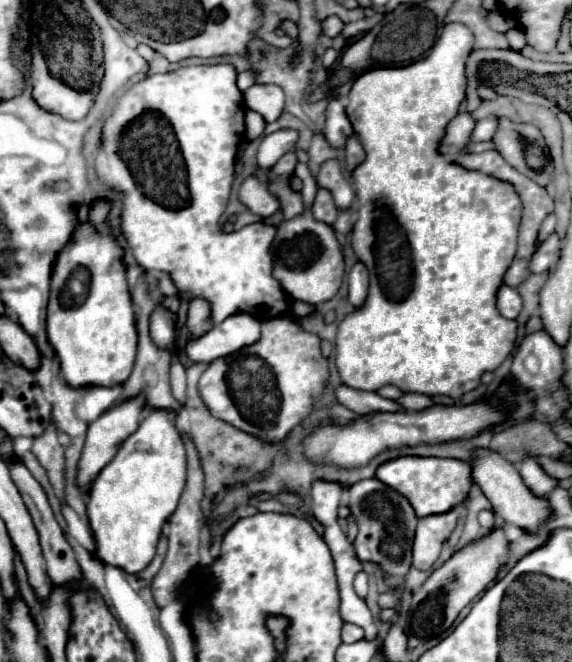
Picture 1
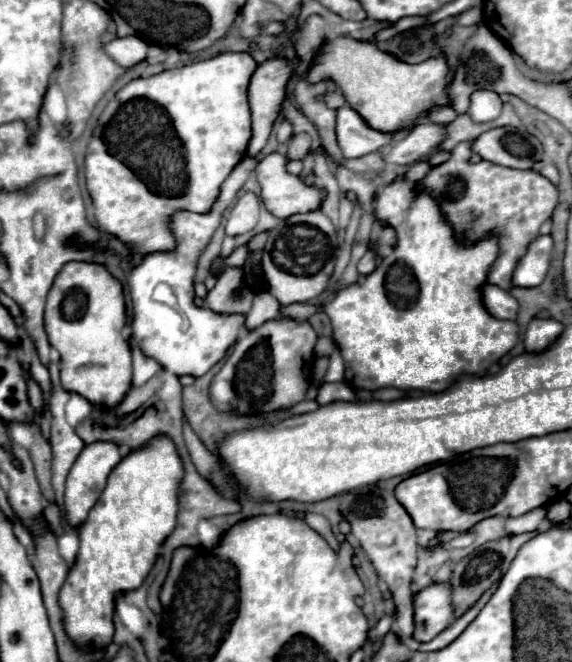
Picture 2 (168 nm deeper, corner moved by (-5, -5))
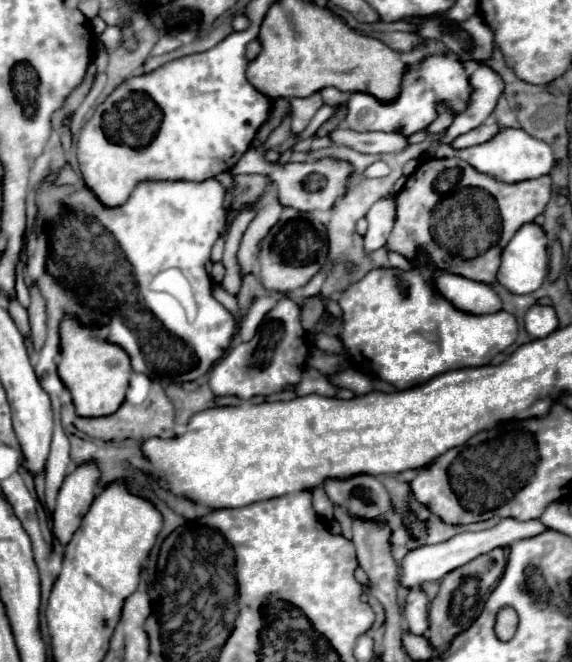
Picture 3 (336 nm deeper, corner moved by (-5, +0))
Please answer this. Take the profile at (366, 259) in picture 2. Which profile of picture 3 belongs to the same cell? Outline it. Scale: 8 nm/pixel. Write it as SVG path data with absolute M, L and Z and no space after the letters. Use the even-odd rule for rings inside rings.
M382 197L366 213L368 233L364 237L364 251L372 253L386 245L386 239L394 225L394 197Z

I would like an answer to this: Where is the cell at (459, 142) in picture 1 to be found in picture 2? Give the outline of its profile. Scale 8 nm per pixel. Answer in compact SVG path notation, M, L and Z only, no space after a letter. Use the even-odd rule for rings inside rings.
M420 116L409 131L401 131L394 136L394 146L390 152L382 154L384 162L390 164L412 164L426 156L442 138L444 138L444 126L428 122L424 116Z

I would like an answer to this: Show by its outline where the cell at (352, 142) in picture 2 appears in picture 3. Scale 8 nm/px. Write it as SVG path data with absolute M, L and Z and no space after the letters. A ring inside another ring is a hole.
M432 55L420 61L416 67L408 65L408 71L402 81L400 97L392 103L380 103L372 95L366 93L352 93L346 107L346 127L354 131L398 131L402 135L412 135L420 129L426 129L436 119L436 103L444 101L454 113L460 113L470 97L470 83L468 73L462 63L454 55Z

